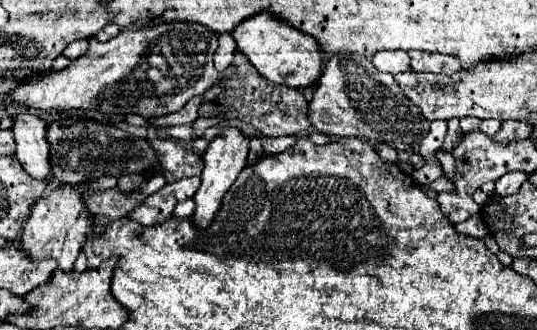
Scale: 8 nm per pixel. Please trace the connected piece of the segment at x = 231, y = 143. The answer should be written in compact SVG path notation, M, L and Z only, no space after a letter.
M226 128L222 132L222 136L214 138L208 146L208 150L204 152L204 172L202 172L202 186L198 188L198 194L194 194L194 202L196 202L196 210L192 214L194 222L198 222L198 226L206 226L206 222L214 220L214 214L218 210L218 206L222 204L222 196L226 194L226 190L234 184L236 176L240 174L240 170L248 164L248 152L250 152L250 138L242 134L240 128Z

